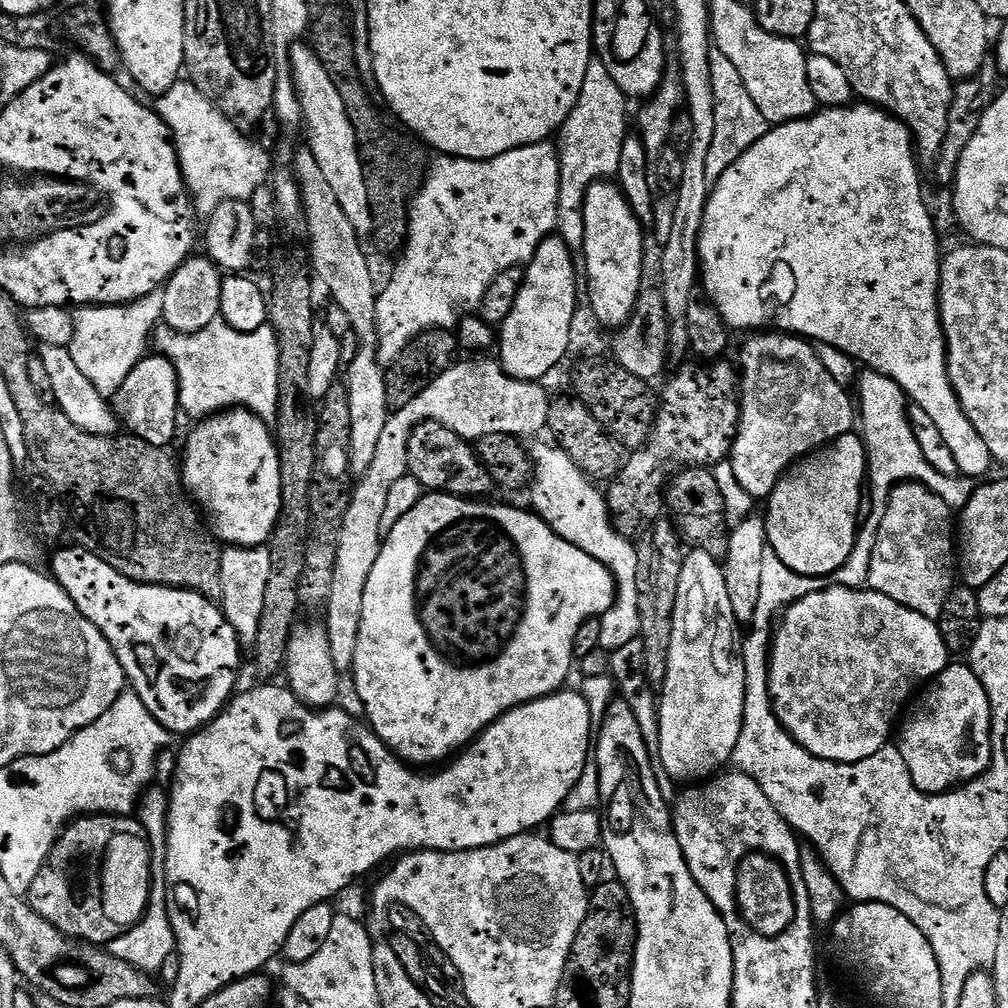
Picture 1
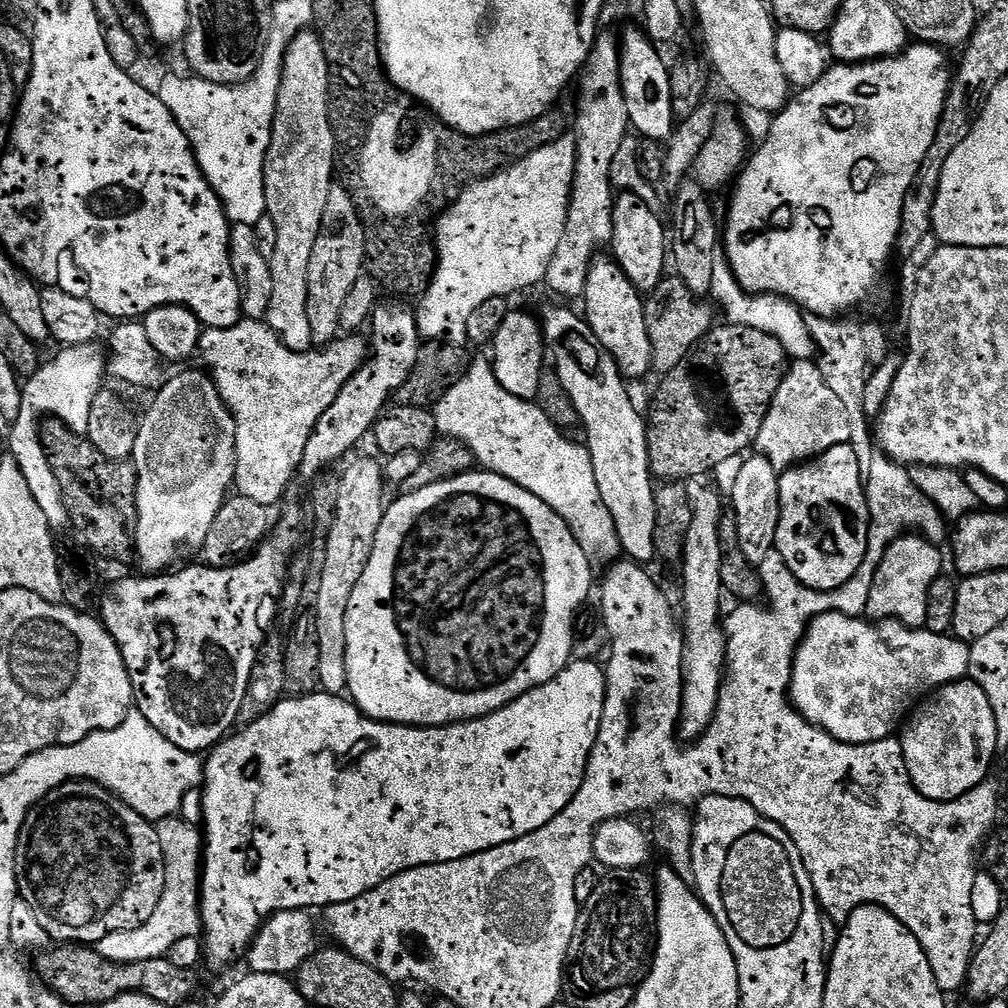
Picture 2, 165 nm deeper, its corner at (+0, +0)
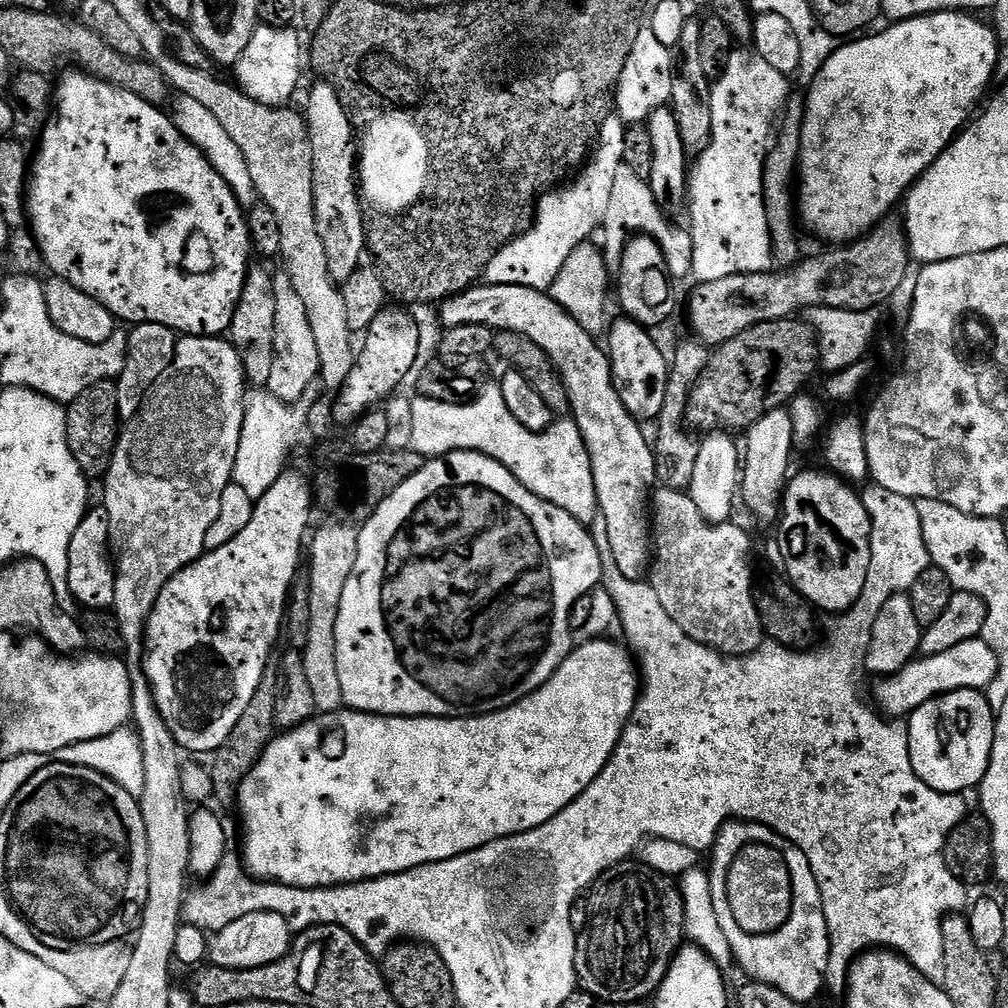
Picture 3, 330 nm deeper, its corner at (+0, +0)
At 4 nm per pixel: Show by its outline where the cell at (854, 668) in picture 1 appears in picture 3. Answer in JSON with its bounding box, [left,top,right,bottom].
[875,638,998,718]

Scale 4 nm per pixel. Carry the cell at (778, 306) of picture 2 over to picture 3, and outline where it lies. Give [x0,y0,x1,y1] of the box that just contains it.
[686,50,790,284]

